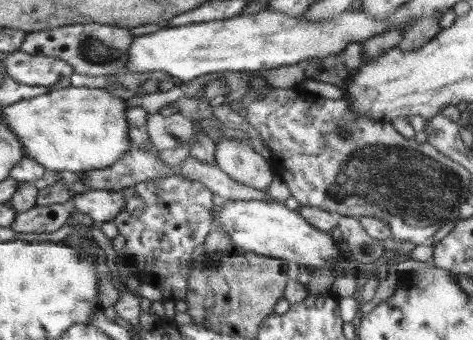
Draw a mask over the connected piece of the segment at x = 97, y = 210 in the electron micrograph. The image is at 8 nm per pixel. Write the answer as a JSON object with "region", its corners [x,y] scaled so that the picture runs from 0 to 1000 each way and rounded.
{"region":[[[184,559],[180,571],[163,574],[144,588],[150,621],[186,629],[201,653],[222,656],[239,650],[264,603],[256,562]]]}

